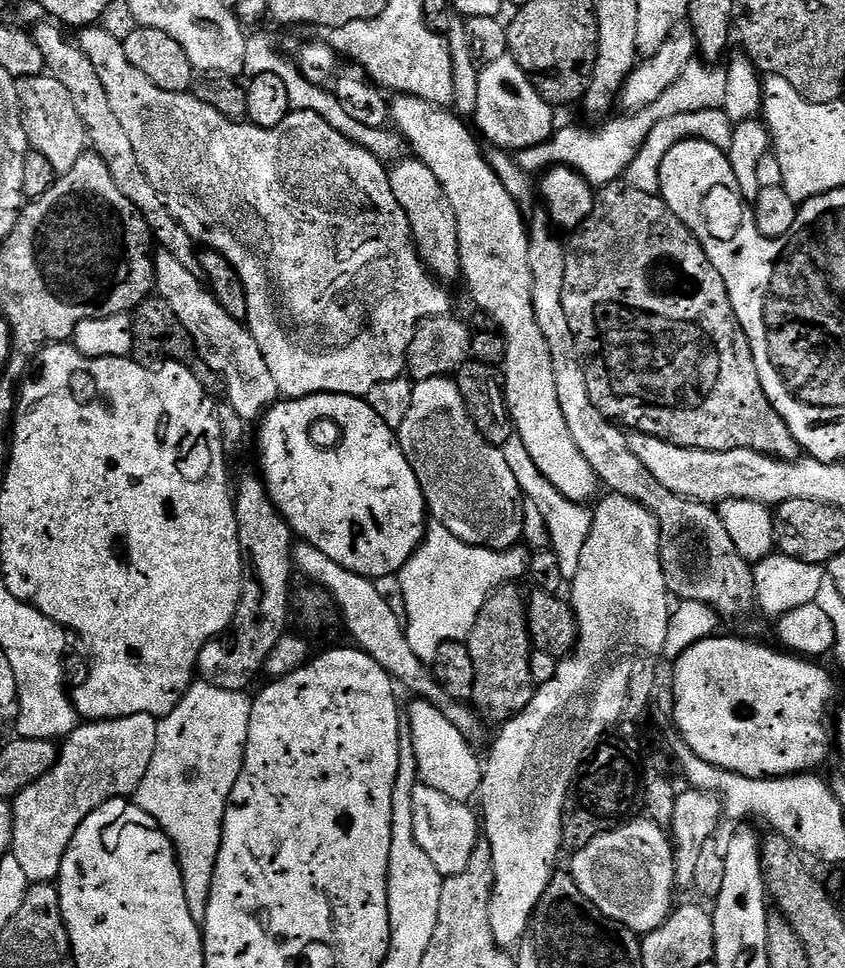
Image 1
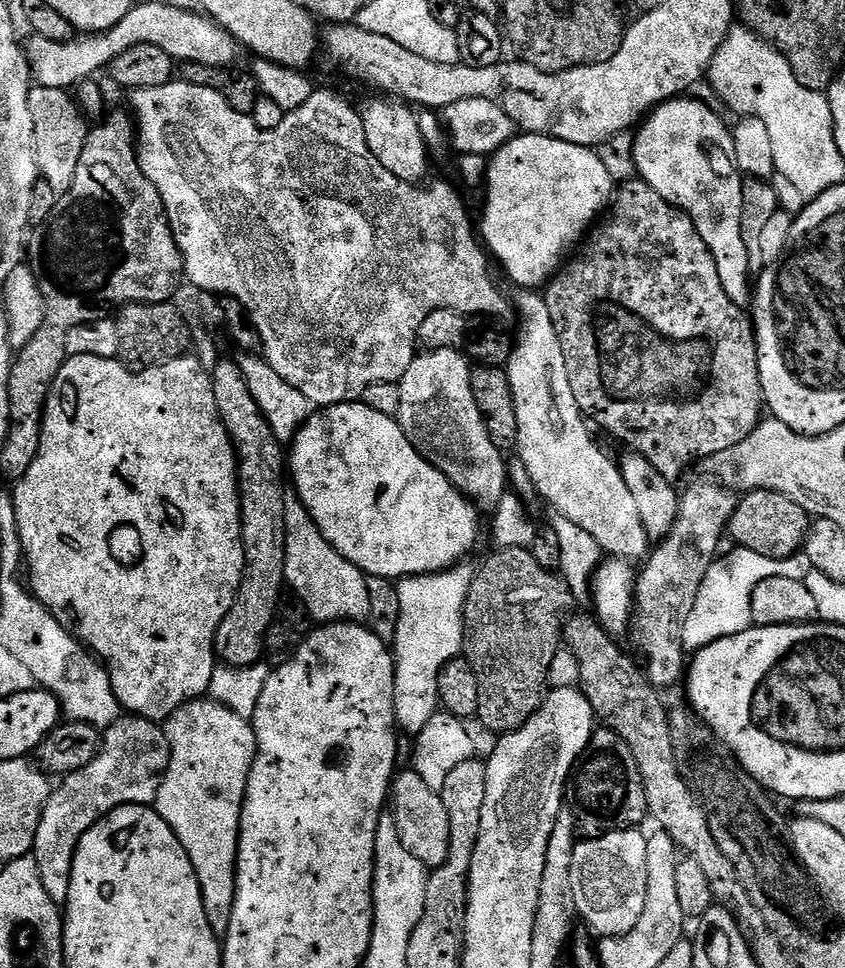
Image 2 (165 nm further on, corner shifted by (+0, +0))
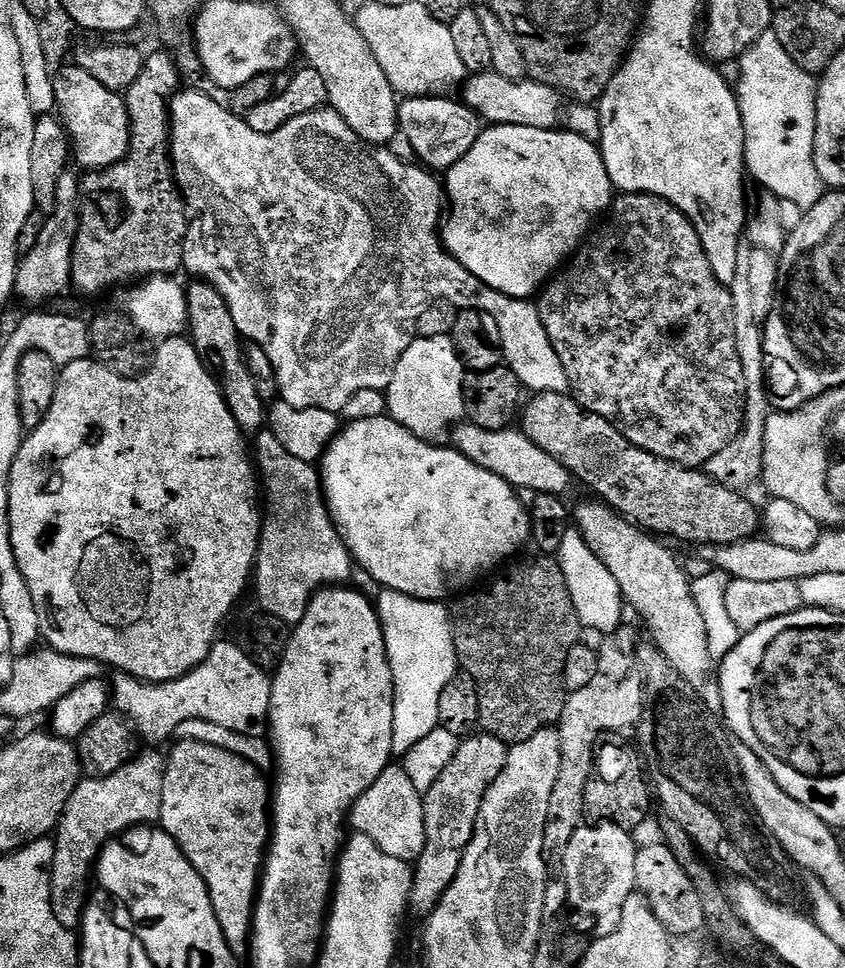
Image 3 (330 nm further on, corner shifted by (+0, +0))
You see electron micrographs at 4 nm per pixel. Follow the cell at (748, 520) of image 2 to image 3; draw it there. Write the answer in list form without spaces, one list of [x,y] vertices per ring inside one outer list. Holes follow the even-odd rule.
[[[537,392],[531,399],[523,405],[518,420],[526,438],[558,458],[579,483],[581,480],[597,492],[597,497],[625,520],[657,537],[673,536],[700,546],[733,544],[757,535],[762,516],[743,491],[722,486],[703,470],[683,468],[634,446],[606,418],[584,409],[575,395]]]

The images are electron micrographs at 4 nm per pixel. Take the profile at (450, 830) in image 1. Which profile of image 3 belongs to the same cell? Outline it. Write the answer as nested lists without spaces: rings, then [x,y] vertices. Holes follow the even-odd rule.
[[[389,766],[354,802],[350,813],[350,824],[356,832],[366,834],[378,846],[394,858],[414,862],[426,850],[426,818],[424,817],[424,797],[414,790],[406,770],[402,766]]]

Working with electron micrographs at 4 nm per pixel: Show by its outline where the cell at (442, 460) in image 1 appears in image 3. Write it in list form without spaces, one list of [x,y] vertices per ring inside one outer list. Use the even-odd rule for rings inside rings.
[[[451,336],[413,340],[412,345],[398,358],[394,378],[386,389],[387,415],[430,444],[443,445],[451,437],[464,415],[464,377],[466,369],[456,353]]]

